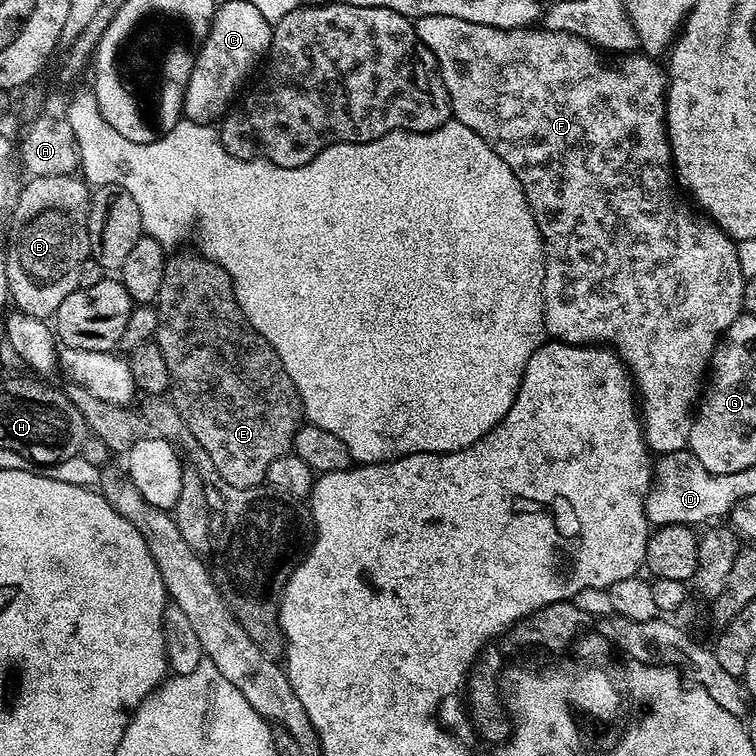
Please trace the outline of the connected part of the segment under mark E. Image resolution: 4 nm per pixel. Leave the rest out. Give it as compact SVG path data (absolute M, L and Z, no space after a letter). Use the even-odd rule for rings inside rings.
M184 250L173 251L176 253L173 256L171 253L165 259L162 286L158 290L154 301L157 314L157 330L154 342L158 346L158 350L162 350L162 358L166 358L166 370L170 370L168 386L171 402L177 408L178 414L182 416L182 421L186 422L190 432L197 438L202 449L206 450L207 454L210 454L211 461L214 462L214 468L226 482L231 486L244 488L261 487L265 483L268 471L270 470L270 462L274 462L274 458L282 458L293 451L292 443L296 437L296 432L300 429L300 425L305 419L304 404L300 400L300 395L290 378L290 374L286 374L286 370L274 350L274 346L270 346L268 339L262 334L258 334L242 314L232 289L232 279L226 274L226 270L222 270L222 266L218 266L213 260L206 259L199 251L180 251Z

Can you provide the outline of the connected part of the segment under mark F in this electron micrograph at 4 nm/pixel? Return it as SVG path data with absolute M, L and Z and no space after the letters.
M421 16L415 21L416 33L434 54L444 85L452 99L452 116L478 134L514 170L544 239L544 331L553 341L581 346L607 346L624 361L638 393L644 439L653 453L682 452L688 447L694 409L702 396L710 372L712 355L724 331L744 312L743 290L746 277L738 258L737 241L707 218L691 216L672 201L674 169L668 145L668 127L664 125L666 76L655 59L645 54L628 54L617 68L604 64L599 51L582 37L566 32L549 32L541 26L530 28L495 28L478 22L466 22L449 16Z

